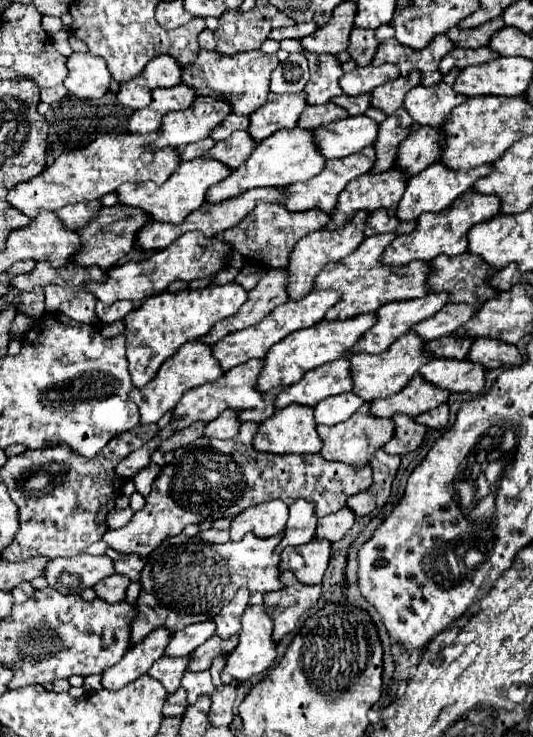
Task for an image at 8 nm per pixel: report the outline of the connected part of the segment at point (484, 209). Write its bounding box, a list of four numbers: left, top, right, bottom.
[382,189,500,265]

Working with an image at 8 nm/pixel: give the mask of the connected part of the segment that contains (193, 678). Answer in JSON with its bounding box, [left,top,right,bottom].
[182,671,214,703]

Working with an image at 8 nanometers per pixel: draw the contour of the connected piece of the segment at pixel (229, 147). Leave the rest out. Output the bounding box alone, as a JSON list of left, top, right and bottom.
[208,131,258,169]

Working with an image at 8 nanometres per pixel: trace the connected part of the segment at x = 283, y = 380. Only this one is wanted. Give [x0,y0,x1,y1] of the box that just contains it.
[258,313,376,393]

